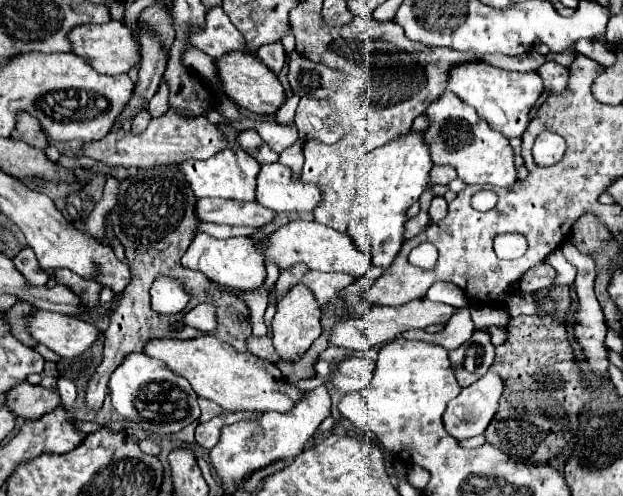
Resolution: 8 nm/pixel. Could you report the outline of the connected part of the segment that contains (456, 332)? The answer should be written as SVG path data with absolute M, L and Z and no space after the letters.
M460 309L460 313L456 313L442 331L438 333L428 333L424 329L412 329L408 333L404 333L404 339L420 339L420 341L430 341L430 343L440 343L446 349L456 349L458 345L462 345L468 335L472 335L474 331L474 323L470 319L470 311L468 309Z

